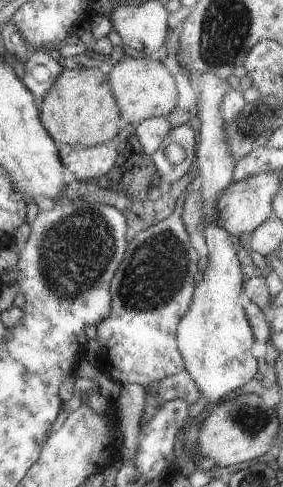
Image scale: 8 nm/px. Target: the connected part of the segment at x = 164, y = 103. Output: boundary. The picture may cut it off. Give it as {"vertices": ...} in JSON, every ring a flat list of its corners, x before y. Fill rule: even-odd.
{"vertices":[[124,56,119,61,107,62,108,85,119,102,120,113,127,128,135,128,137,124,153,118,170,115,178,108,178,89,176,77,166,69,164,63,156,57,145,56,131,58]]}

